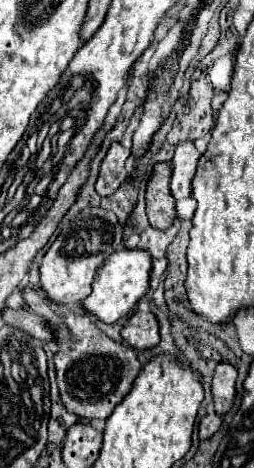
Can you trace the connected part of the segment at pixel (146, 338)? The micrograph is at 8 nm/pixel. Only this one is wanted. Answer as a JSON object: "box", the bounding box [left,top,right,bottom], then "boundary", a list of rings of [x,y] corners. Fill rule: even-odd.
{"box":[121,310,159,350],"boundary":[[[137,310],[121,330],[121,336],[127,340],[129,346],[137,350],[155,348],[159,344],[159,324],[155,314]]]}

